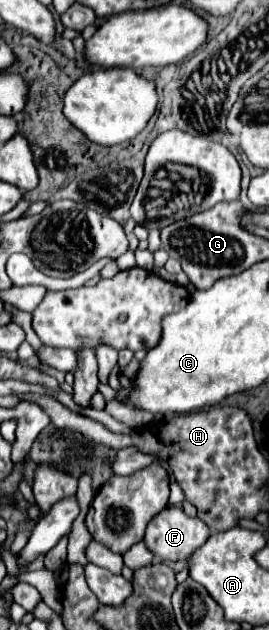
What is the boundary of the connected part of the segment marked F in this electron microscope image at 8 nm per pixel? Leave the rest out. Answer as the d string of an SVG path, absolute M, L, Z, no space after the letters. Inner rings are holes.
M165 507L147 527L145 543L159 561L189 561L191 555L211 537L211 529L199 517L187 517L179 507Z

